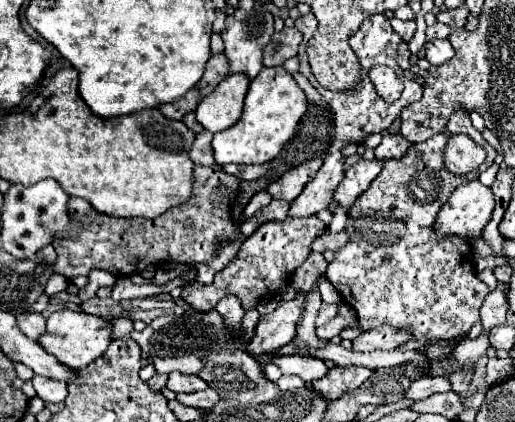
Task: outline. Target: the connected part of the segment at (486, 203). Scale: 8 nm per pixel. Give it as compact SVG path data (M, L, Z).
M479 180L467 182L455 188L439 210L435 232L439 232L439 238L459 236L463 240L475 240L491 220L493 206L495 200L491 188L483 186Z

